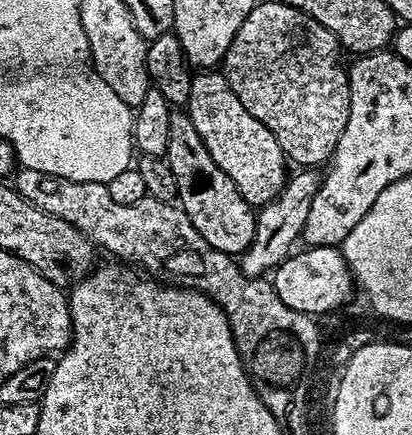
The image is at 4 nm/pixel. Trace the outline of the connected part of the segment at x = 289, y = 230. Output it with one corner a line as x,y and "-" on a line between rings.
302,168
294,173
287,177
284,189
268,205
257,211
254,219
256,232
252,236
252,244
248,244
248,248
240,256
241,268
248,278
269,275
299,245
306,208
312,204
312,196
316,196
322,186
323,175
314,168

